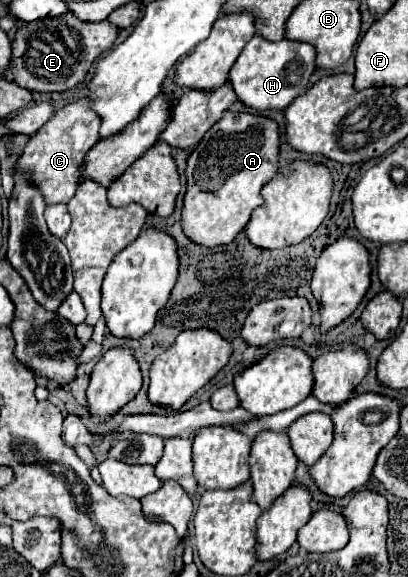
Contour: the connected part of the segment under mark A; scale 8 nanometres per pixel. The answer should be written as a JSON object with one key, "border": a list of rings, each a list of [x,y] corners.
{"border":[[[226,112],[204,138],[192,148],[186,160],[186,196],[182,210],[182,228],[190,240],[202,246],[220,246],[230,244],[240,230],[250,220],[250,214],[256,206],[262,204],[260,190],[272,180],[278,172],[278,154],[280,154],[280,132],[278,124],[272,118],[250,112]]]}

